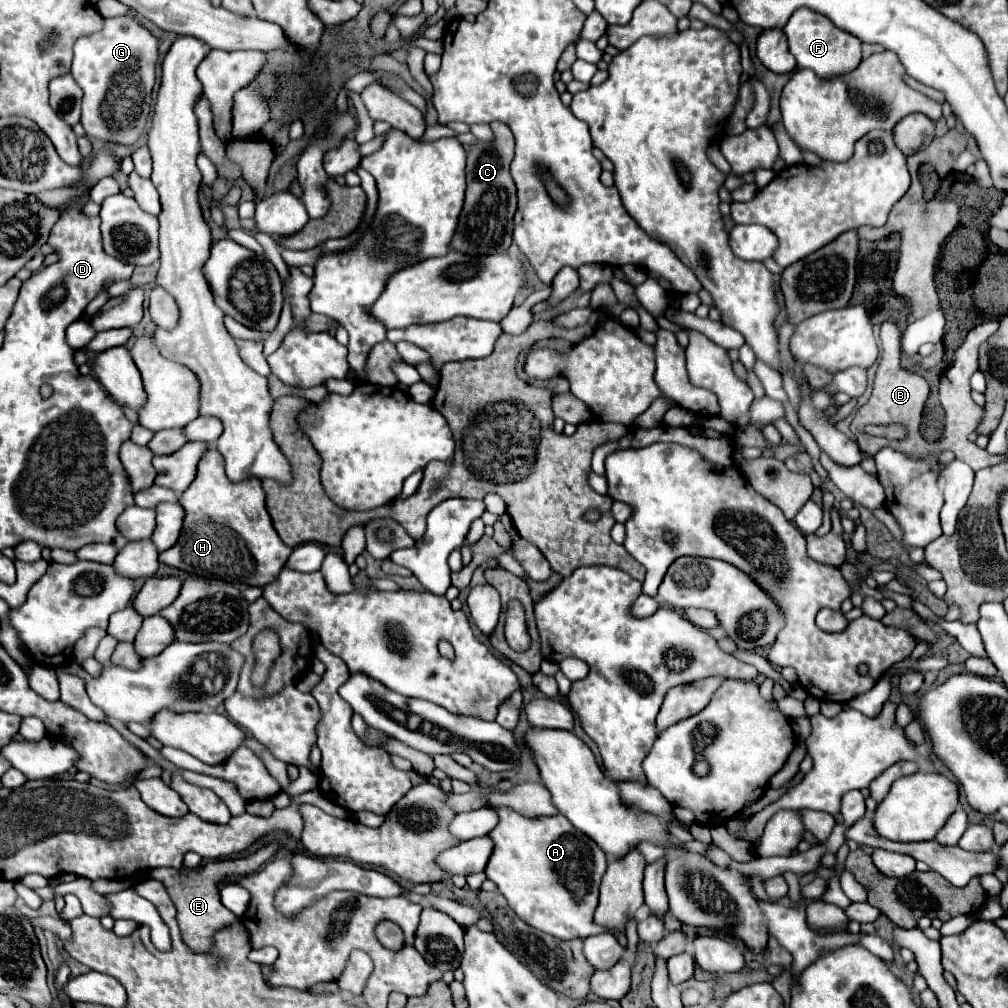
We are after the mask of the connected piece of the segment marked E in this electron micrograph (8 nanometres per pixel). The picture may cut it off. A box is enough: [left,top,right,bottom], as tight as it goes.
[151,841,281,953]

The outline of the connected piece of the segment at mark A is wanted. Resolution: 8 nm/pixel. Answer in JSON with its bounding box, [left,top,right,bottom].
[485,807,607,939]

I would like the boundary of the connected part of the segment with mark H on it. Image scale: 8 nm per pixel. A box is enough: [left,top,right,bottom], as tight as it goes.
[159,449,291,585]

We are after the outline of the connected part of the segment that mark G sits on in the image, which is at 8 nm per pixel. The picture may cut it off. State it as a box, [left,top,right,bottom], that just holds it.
[71,17,159,147]

